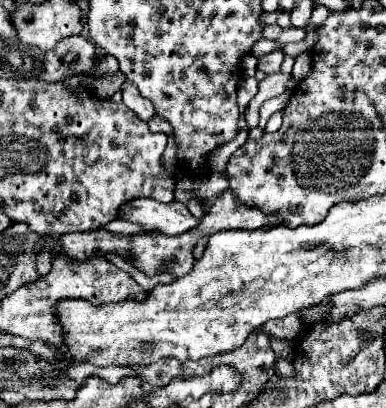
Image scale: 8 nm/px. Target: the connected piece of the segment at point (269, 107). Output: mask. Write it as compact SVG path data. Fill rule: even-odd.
M286 90L283 94L265 101L260 108L259 125L264 125L265 127L268 119L271 117L272 114L279 112L283 108L285 108L292 93L292 91Z

